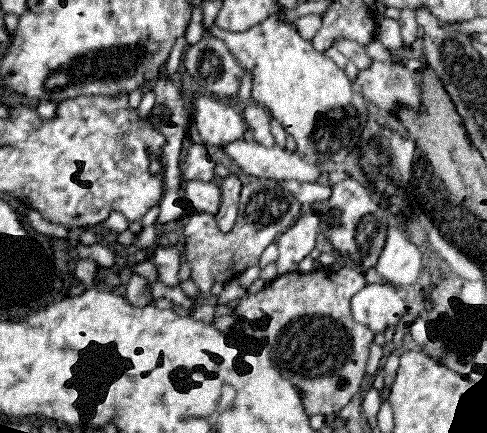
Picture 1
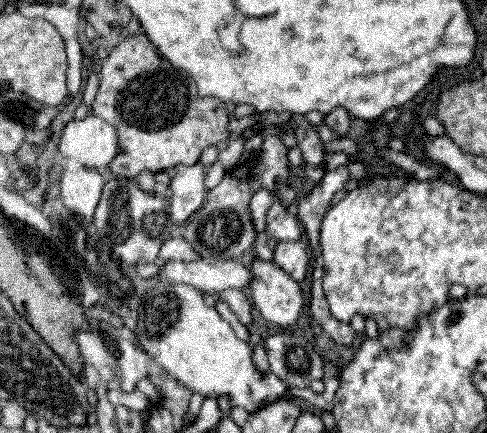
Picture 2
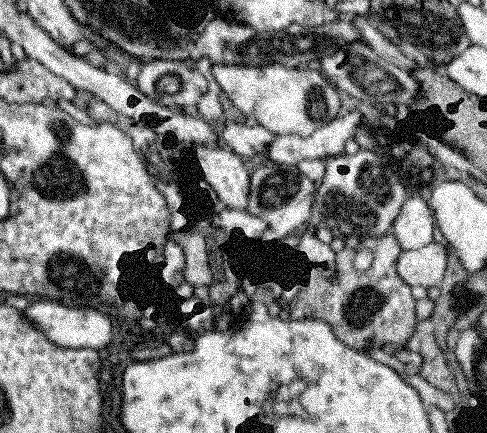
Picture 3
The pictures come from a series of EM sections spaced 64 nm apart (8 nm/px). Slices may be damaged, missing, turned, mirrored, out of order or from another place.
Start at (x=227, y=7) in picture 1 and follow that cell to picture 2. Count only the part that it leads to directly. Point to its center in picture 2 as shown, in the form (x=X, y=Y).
(x=263, y=430)

